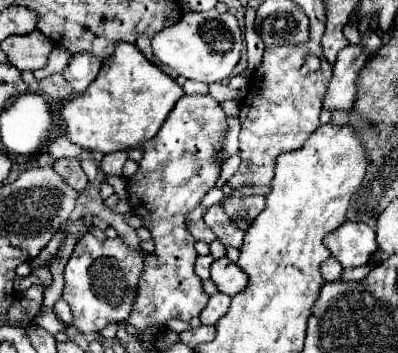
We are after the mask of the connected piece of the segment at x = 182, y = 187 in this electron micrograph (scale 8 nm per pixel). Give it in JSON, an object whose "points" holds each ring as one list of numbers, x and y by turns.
{"points":[[184,95,170,111,162,131,146,147,144,157,134,177,128,179,130,205,144,219,144,227,152,233,154,253,146,257,144,275,138,285,138,307,130,315,130,325,136,329,156,329,164,333,170,319,198,317,208,295,202,291,202,281,194,275,194,237,186,229,186,215,200,203,208,189,216,185,220,161,216,157,222,135,226,133,226,115,218,101,210,95]]}

